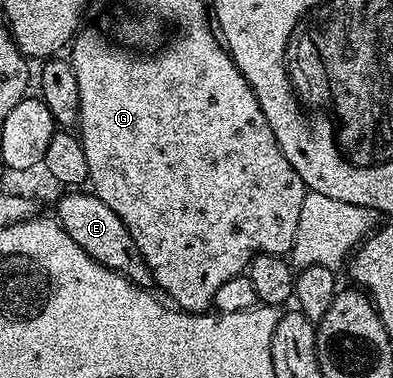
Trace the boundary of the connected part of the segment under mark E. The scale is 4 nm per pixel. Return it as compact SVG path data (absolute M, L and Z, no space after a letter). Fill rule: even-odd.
M65 193L57 203L55 218L67 233L67 237L71 237L71 241L75 241L75 245L79 245L79 249L83 249L87 257L99 261L99 265L127 277L137 287L152 288L153 271L147 265L147 261L143 261L139 245L135 245L135 237L127 233L127 225L119 221L118 215L98 195L77 194L81 193Z

